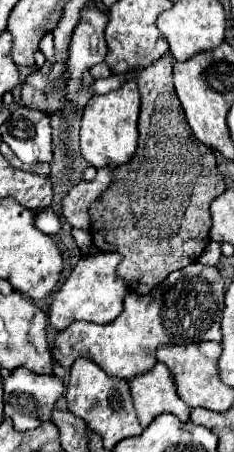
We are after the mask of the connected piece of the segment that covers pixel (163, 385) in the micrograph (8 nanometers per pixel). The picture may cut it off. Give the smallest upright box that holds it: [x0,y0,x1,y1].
[129,363,191,429]

